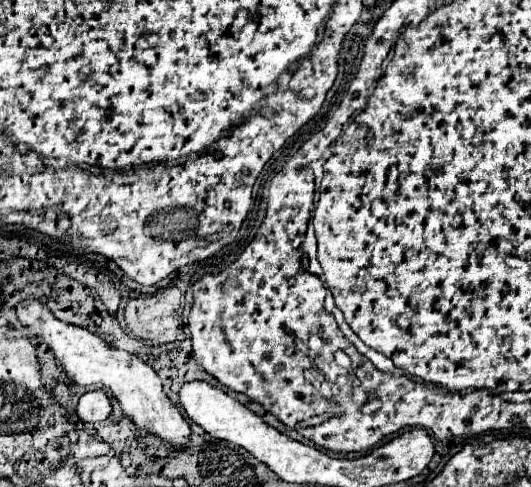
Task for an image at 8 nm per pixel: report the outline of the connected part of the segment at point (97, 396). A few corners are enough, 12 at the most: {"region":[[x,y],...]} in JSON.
{"region":[[89,391],[77,403],[85,423],[103,421],[111,413],[105,391]]}

